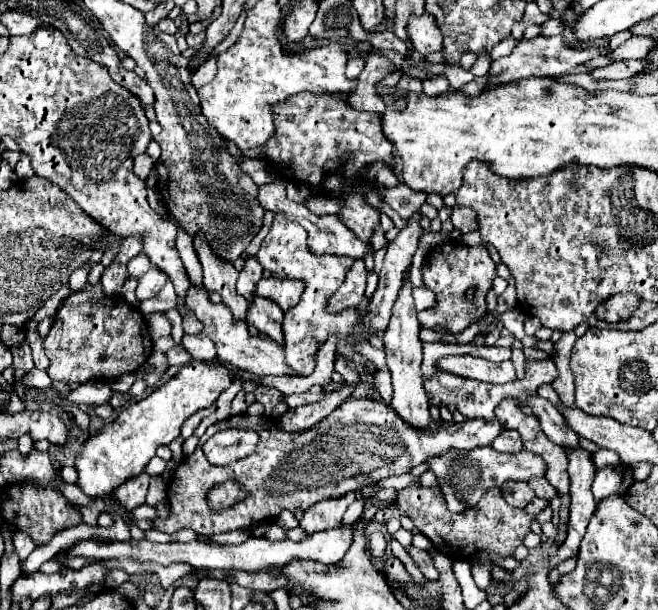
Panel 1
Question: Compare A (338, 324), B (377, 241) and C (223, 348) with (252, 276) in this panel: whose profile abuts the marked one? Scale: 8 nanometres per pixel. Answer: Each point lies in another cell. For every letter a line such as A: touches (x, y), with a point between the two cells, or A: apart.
A: touches (259, 262)
B: apart
C: apart

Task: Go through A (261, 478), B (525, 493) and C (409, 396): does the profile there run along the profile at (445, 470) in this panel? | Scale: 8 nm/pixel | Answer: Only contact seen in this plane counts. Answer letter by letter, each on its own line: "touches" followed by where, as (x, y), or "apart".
A: touches (442, 455)
B: touches (513, 480)
C: apart

